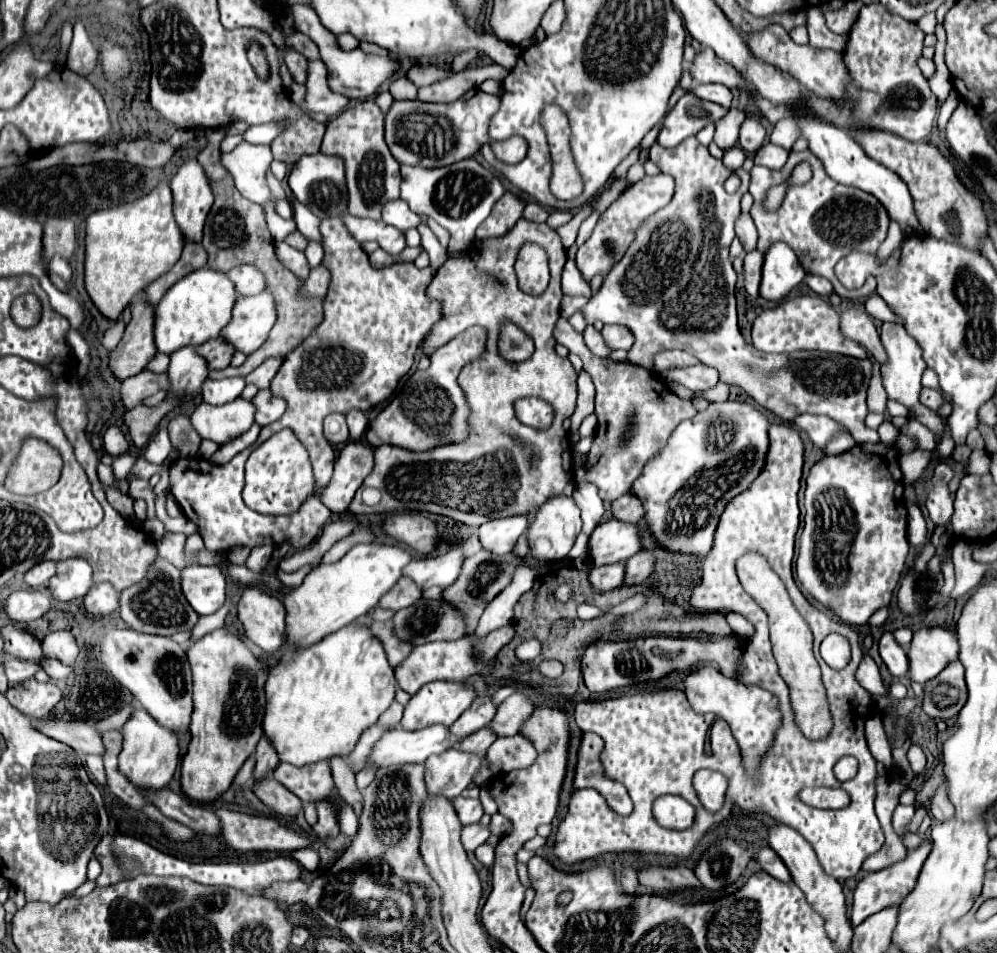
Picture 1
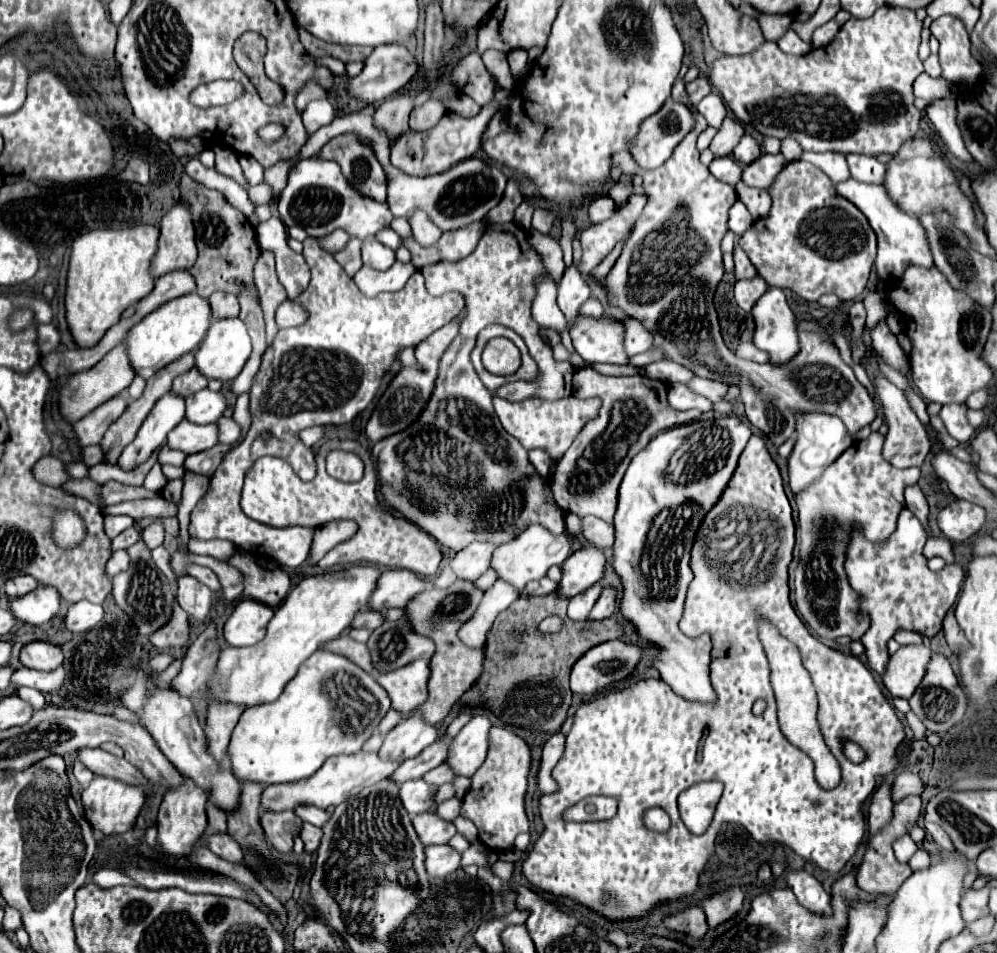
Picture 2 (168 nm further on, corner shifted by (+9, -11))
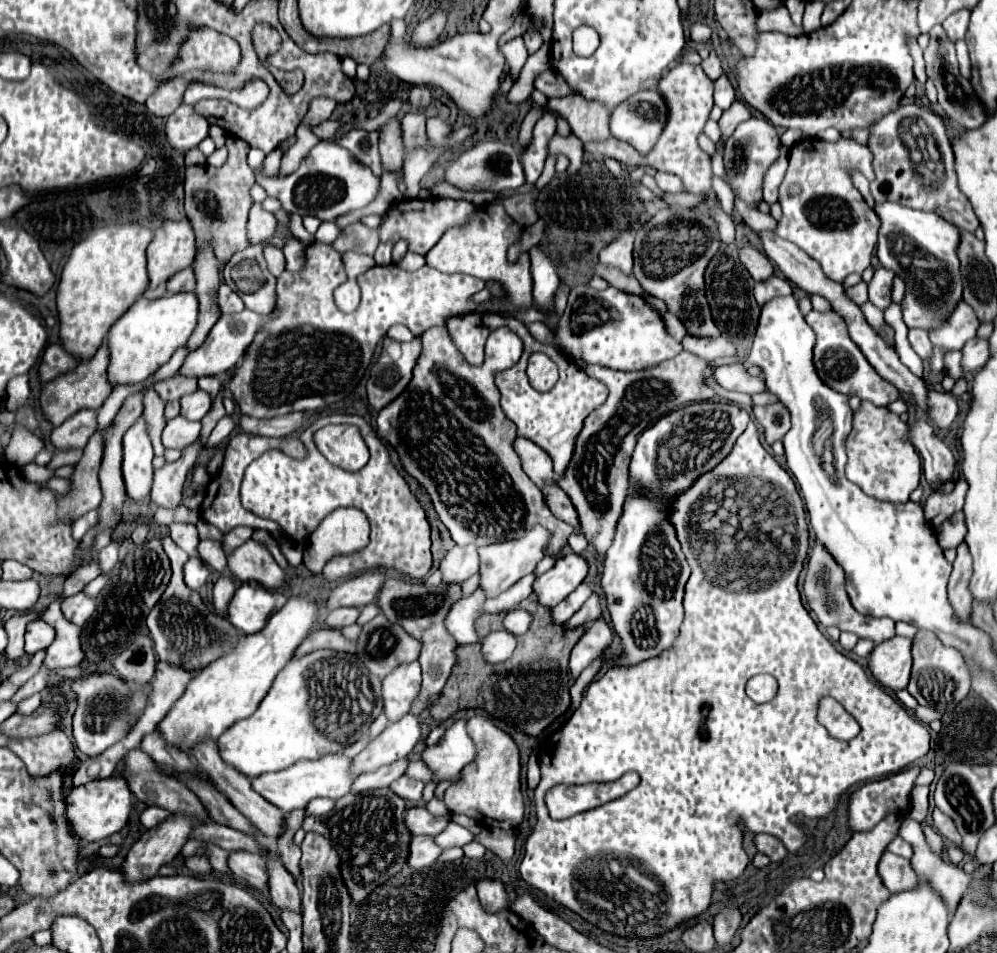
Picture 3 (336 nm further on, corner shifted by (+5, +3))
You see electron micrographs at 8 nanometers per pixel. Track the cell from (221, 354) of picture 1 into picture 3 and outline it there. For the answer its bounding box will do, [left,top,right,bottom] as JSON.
[154,376,198,402]

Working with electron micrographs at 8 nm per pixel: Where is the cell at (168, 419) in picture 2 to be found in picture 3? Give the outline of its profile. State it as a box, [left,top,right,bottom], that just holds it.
[122,418,152,502]

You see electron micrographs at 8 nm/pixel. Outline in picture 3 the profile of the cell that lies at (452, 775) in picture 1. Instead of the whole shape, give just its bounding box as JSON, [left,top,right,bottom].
[390,776,424,802]

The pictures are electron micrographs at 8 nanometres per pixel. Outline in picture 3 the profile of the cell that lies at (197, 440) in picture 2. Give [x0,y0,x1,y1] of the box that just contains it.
[162,416,202,450]

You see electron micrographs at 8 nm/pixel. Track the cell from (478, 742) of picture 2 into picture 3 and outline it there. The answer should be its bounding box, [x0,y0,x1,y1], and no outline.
[422,720,476,784]

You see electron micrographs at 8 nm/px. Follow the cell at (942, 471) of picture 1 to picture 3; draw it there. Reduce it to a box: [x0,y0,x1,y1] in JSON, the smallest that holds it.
[930,302,980,374]

